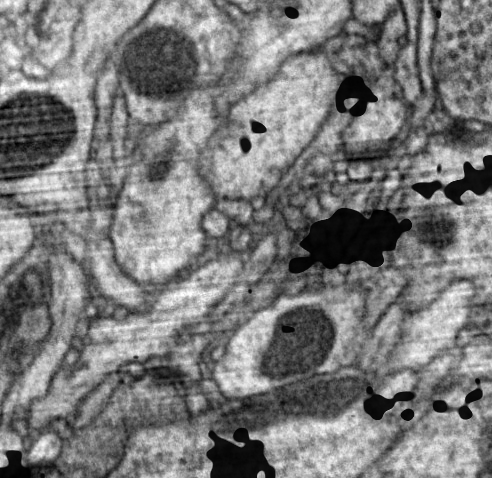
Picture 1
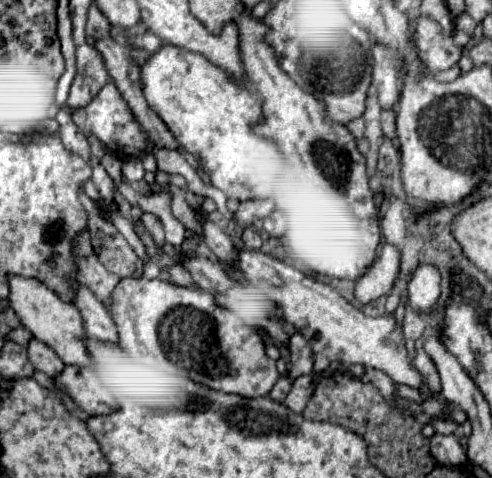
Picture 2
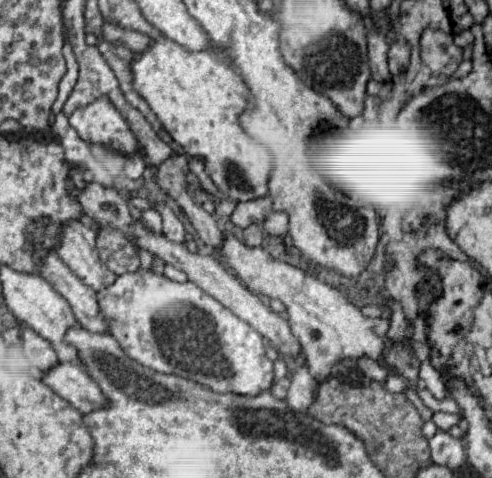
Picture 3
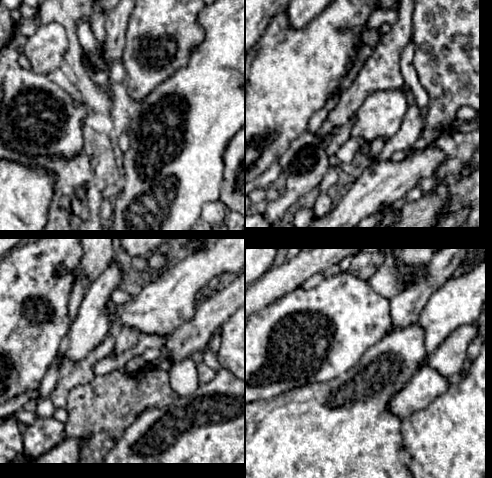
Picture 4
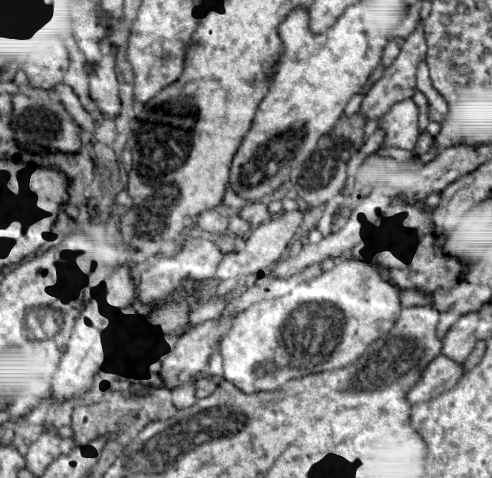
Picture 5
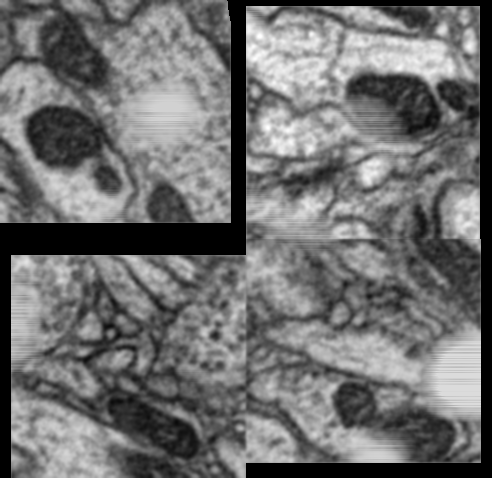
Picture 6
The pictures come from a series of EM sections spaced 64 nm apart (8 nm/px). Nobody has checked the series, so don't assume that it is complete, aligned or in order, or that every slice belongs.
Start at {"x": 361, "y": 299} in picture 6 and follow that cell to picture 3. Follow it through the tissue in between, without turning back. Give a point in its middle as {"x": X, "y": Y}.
{"x": 371, "y": 371}

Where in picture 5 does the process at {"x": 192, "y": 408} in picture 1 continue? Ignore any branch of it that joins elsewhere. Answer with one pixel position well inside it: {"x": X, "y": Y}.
{"x": 184, "y": 396}

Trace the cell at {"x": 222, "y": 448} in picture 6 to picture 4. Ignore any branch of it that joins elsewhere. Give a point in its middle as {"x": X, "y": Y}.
{"x": 160, "y": 308}

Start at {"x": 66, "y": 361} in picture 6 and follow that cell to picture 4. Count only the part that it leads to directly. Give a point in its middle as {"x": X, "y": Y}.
{"x": 381, "y": 73}

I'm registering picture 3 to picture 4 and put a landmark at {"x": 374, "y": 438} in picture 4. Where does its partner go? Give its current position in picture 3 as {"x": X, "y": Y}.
{"x": 109, "y": 428}

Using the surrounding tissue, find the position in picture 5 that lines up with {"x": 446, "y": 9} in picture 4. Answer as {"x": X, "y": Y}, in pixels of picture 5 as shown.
{"x": 460, "y": 21}

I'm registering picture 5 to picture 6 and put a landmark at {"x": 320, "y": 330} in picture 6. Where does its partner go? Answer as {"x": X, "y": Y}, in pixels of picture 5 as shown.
{"x": 124, "y": 301}

